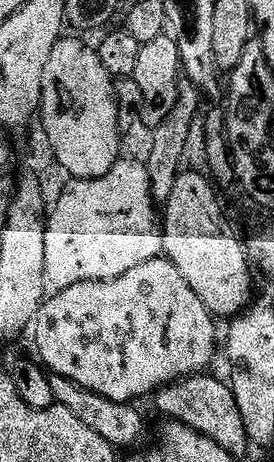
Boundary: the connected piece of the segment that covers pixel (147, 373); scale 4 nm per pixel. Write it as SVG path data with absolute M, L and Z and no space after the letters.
M163 256L156 257L153 261L142 263L138 267L133 267L130 271L126 271L126 275L122 275L118 279L76 283L74 287L66 287L53 292L41 305L40 312L34 318L36 349L40 352L41 357L39 357L39 360L53 374L64 376L66 379L72 380L78 387L89 389L90 392L96 392L100 396L105 396L106 399L129 403L139 402L139 397L149 396L148 398L151 398L157 391L165 389L167 385L180 382L185 377L203 374L209 368L207 365L211 363L212 356L216 353L216 325L218 325L217 318L213 317L210 311L206 311L206 306L202 304L202 299L198 299L198 295L194 295L193 289L190 288L190 283L186 283L186 279L182 279L182 274L178 272L178 267L174 267L174 263Z

